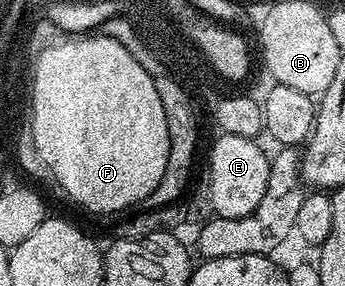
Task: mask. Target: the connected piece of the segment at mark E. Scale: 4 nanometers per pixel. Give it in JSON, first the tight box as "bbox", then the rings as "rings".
{"bbox":[210,135,270,218],"rings":[[[219,135],[219,140],[210,148],[210,206],[218,218],[244,218],[260,206],[264,190],[268,186],[270,156],[258,145],[257,139]]]}

